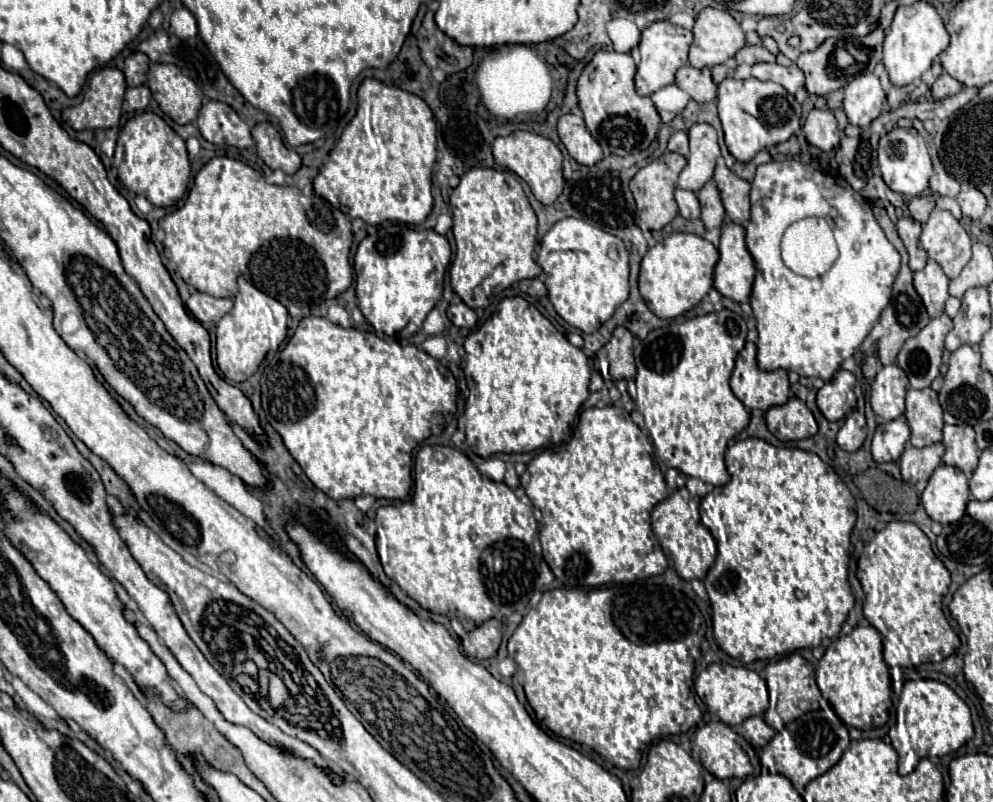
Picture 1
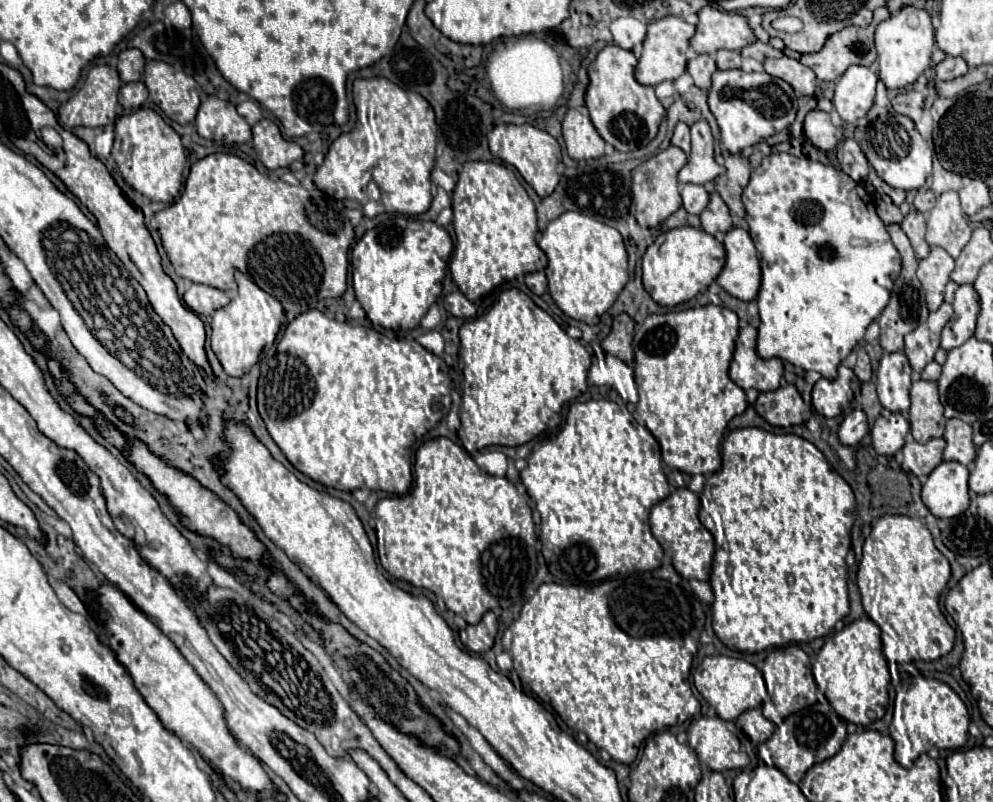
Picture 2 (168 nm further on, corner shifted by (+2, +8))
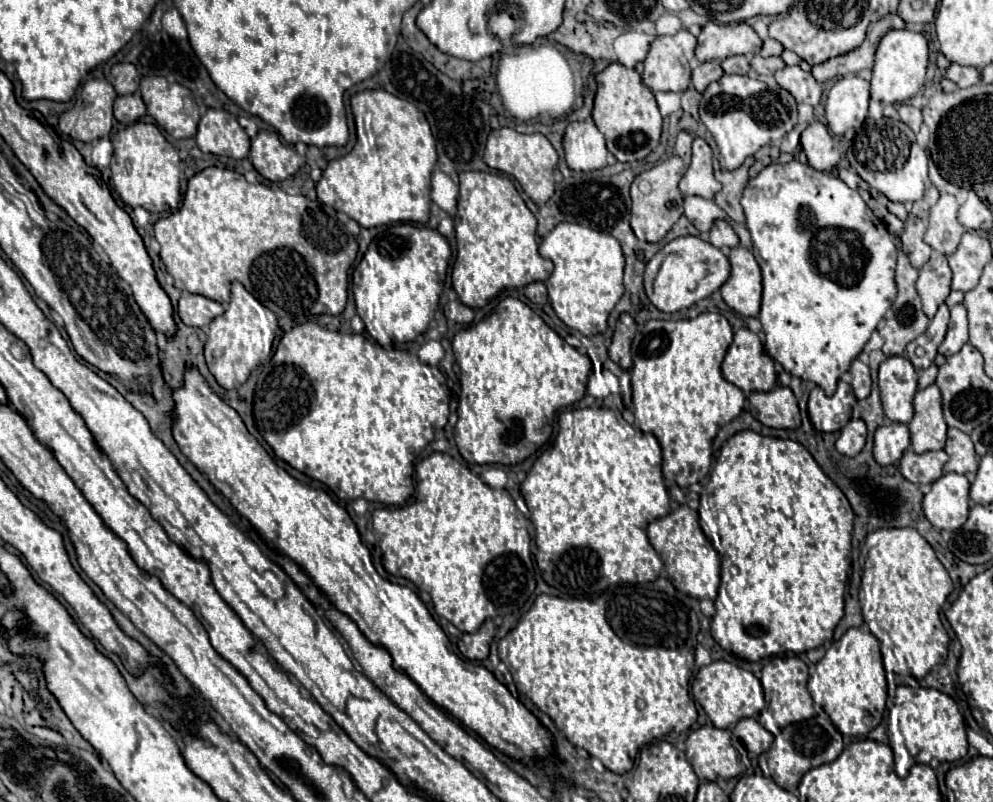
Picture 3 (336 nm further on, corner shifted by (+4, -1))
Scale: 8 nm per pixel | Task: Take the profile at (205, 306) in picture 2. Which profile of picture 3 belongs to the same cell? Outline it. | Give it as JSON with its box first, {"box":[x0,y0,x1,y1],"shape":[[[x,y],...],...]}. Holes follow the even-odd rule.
{"box":[177,292,223,328],"shape":[[[185,292],[179,298],[179,312],[177,314],[183,320],[183,324],[187,324],[187,326],[199,326],[199,328],[207,326],[221,312],[223,312],[223,306],[219,302],[209,300],[201,294]]]}

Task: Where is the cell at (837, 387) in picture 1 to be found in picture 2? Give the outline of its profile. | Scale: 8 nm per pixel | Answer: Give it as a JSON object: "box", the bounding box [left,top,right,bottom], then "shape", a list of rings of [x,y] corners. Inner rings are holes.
{"box":[813,364,856,417],"shape":[[[843,364],[839,366],[834,380],[821,377],[813,387],[813,407],[817,409],[817,413],[821,413],[823,417],[841,415],[841,411],[853,398],[850,384],[856,380],[853,370]]]}

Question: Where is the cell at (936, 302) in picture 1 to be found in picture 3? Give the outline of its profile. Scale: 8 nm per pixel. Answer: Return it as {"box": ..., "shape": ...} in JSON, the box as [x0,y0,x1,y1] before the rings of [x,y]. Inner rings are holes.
{"box":[917,254,951,318],"shape":[[[935,254],[923,268],[919,268],[917,292],[927,318],[933,318],[939,304],[943,304],[951,292],[951,268],[943,254]]]}

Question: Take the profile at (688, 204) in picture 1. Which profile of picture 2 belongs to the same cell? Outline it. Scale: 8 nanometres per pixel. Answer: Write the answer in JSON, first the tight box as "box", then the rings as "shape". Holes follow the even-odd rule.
{"box":[681,183,709,215],"shape":[[[691,183],[683,185],[681,197],[683,197],[683,207],[693,215],[701,215],[701,211],[709,203],[709,191],[703,185],[691,185]]]}

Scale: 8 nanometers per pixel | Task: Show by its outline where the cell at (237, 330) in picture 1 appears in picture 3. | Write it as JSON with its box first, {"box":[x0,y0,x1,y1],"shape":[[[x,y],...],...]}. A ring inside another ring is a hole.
{"box":[205,282,277,388],"shape":[[[233,282],[233,302],[229,302],[225,314],[217,316],[207,332],[205,362],[217,382],[225,382],[223,388],[237,388],[239,382],[247,382],[249,374],[257,368],[261,358],[271,354],[271,346],[277,330],[277,316],[257,302],[241,282]]]}

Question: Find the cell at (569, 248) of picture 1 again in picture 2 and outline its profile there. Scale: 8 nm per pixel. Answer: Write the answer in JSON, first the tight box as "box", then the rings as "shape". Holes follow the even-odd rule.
{"box":[539,211,629,325],"shape":[[[567,211],[547,225],[539,247],[549,259],[545,275],[549,281],[549,293],[557,307],[577,321],[597,325],[629,279],[627,251],[621,233],[587,215]]]}

